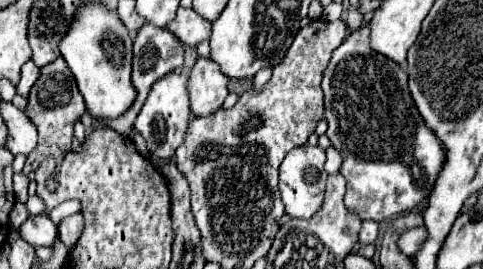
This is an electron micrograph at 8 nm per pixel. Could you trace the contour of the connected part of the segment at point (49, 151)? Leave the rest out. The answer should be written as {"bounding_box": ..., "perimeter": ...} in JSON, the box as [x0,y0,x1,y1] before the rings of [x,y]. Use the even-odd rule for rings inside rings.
{"bounding_box":[24,56,86,174],"perimeter":[[[60,56],[54,62],[42,66],[40,78],[34,82],[30,96],[28,96],[28,106],[26,106],[26,116],[38,126],[38,146],[28,154],[24,174],[28,174],[30,170],[36,170],[46,156],[54,156],[56,164],[60,166],[66,152],[70,150],[74,124],[80,120],[84,110],[86,110],[84,98],[76,86],[74,74],[70,72],[66,60]]]}

